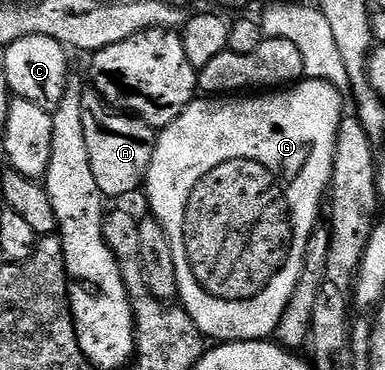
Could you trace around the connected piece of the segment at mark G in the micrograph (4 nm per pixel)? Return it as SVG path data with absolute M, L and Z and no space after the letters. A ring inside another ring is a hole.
M303 79L285 91L266 91L261 95L230 95L225 99L202 99L206 101L195 99L172 124L157 134L152 163L146 172L144 194L146 193L146 201L158 220L155 222L166 232L166 238L172 247L172 263L176 267L178 284L177 300L207 338L215 337L215 342L218 343L260 341L269 338L280 323L280 315L284 315L284 307L288 307L288 299L292 299L292 291L296 291L296 283L302 274L306 244L320 221L318 208L321 205L323 208L324 198L330 188L338 128L344 116L342 99L343 94L336 86L324 80L309 79Z

